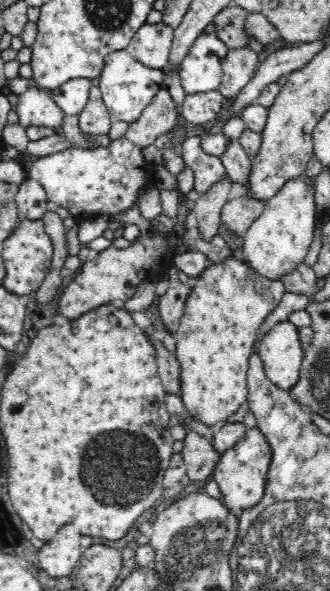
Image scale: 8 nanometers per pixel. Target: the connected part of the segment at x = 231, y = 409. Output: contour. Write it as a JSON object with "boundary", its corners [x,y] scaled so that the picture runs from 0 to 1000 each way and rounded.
{"boundary":[[[706,433],[673,438],[667,445],[639,445],[639,448],[630,448],[630,452],[600,465],[594,479],[576,489],[564,513],[558,513],[558,536],[552,536],[552,543],[545,543],[539,552],[539,563],[533,563],[533,604],[539,604],[539,611],[545,611],[552,631],[545,636],[552,677],[558,687],[564,687],[564,694],[570,694],[570,699],[576,699],[582,707],[594,707],[594,711],[606,711],[606,714],[630,721],[652,723],[661,716],[676,717],[682,711],[691,711],[697,702],[706,702],[733,685],[745,684],[752,673],[745,624],[752,624],[758,591],[764,591],[764,584],[770,584],[779,574],[776,563],[782,563],[782,553],[794,550],[794,545],[806,540],[806,533],[812,533],[818,526],[842,516],[842,511],[852,508],[852,503],[864,494],[861,481],[855,481],[848,474],[824,475],[821,472],[788,465],[745,443],[715,438]]]}

